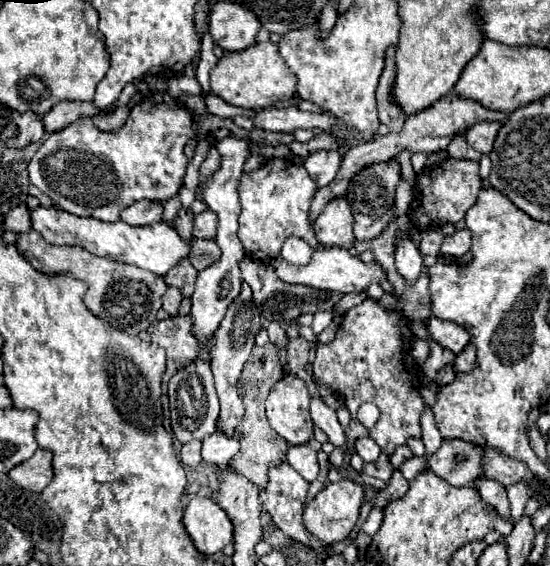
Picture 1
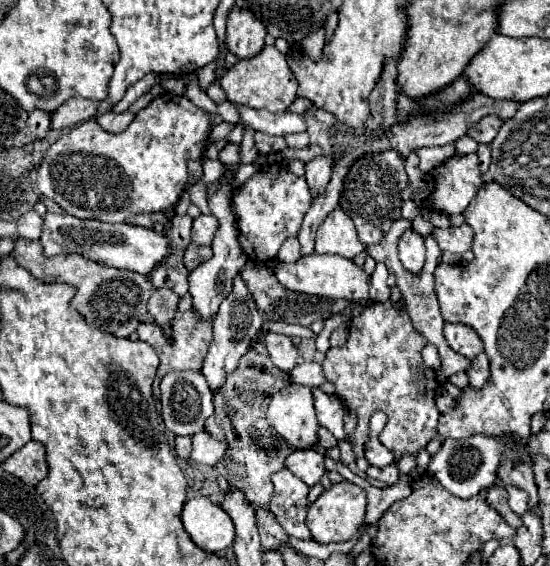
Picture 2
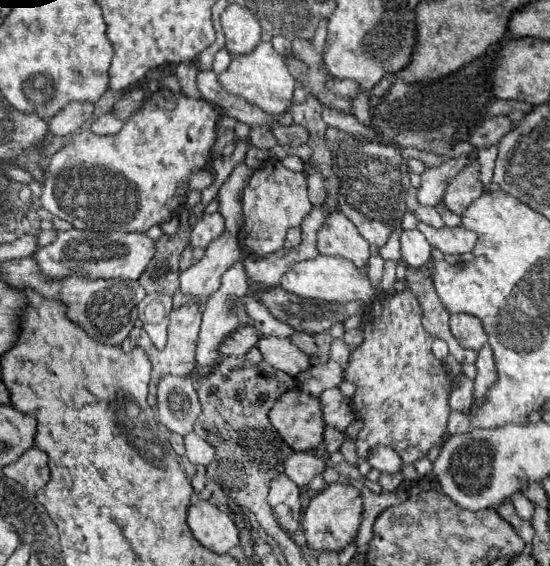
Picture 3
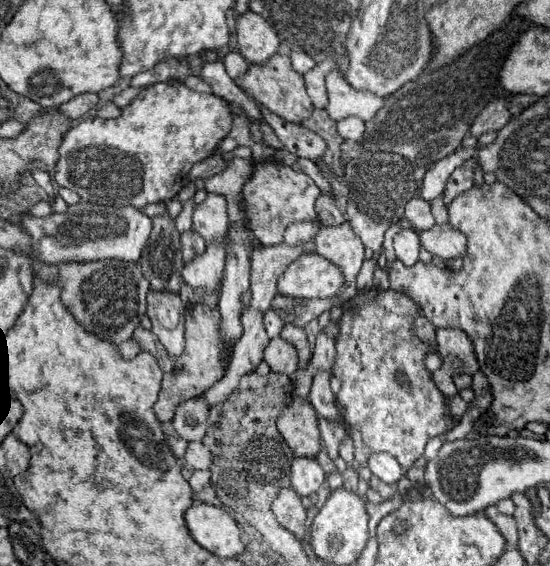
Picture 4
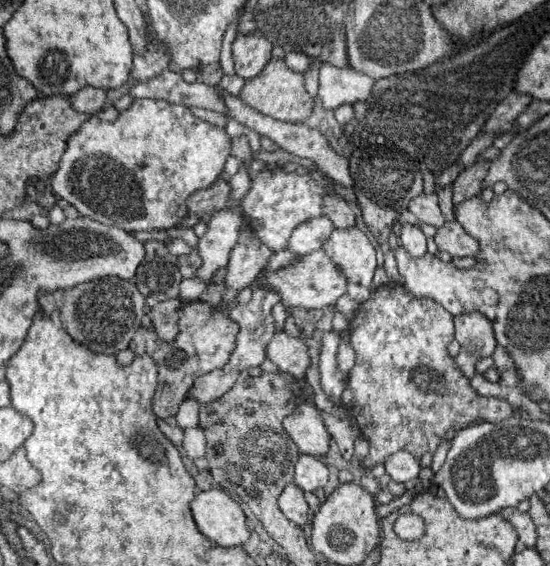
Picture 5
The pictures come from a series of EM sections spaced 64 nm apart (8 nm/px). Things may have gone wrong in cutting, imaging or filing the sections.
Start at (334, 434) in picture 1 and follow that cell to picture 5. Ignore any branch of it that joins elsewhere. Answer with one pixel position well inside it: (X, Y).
(333, 381)

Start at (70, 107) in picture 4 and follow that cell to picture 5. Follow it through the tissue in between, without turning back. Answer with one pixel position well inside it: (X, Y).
(90, 101)

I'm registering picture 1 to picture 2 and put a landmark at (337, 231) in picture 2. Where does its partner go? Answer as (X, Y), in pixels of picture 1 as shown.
(337, 226)

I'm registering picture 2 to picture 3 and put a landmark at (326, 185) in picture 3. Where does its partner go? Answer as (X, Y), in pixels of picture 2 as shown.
(329, 187)

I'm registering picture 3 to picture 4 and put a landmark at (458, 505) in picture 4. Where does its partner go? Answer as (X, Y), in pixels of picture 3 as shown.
(473, 505)

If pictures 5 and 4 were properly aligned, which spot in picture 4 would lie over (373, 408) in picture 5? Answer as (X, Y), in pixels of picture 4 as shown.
(359, 407)

